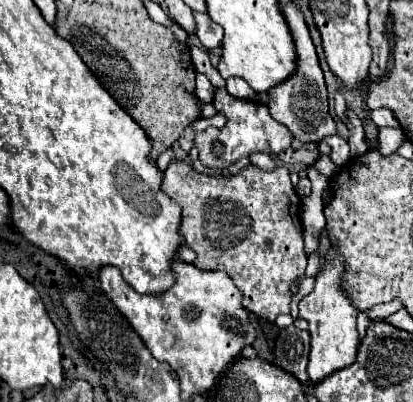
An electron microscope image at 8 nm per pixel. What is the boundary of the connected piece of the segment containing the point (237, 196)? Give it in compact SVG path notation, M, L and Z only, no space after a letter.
M171 160L163 174L163 194L181 206L179 232L185 244L197 254L195 266L201 270L223 270L231 276L235 286L243 292L243 304L249 312L267 322L275 322L279 314L289 314L291 284L297 276L305 274L307 254L301 226L301 198L291 186L285 166L265 172L257 166L241 170L237 176L207 176L199 174L185 160Z

